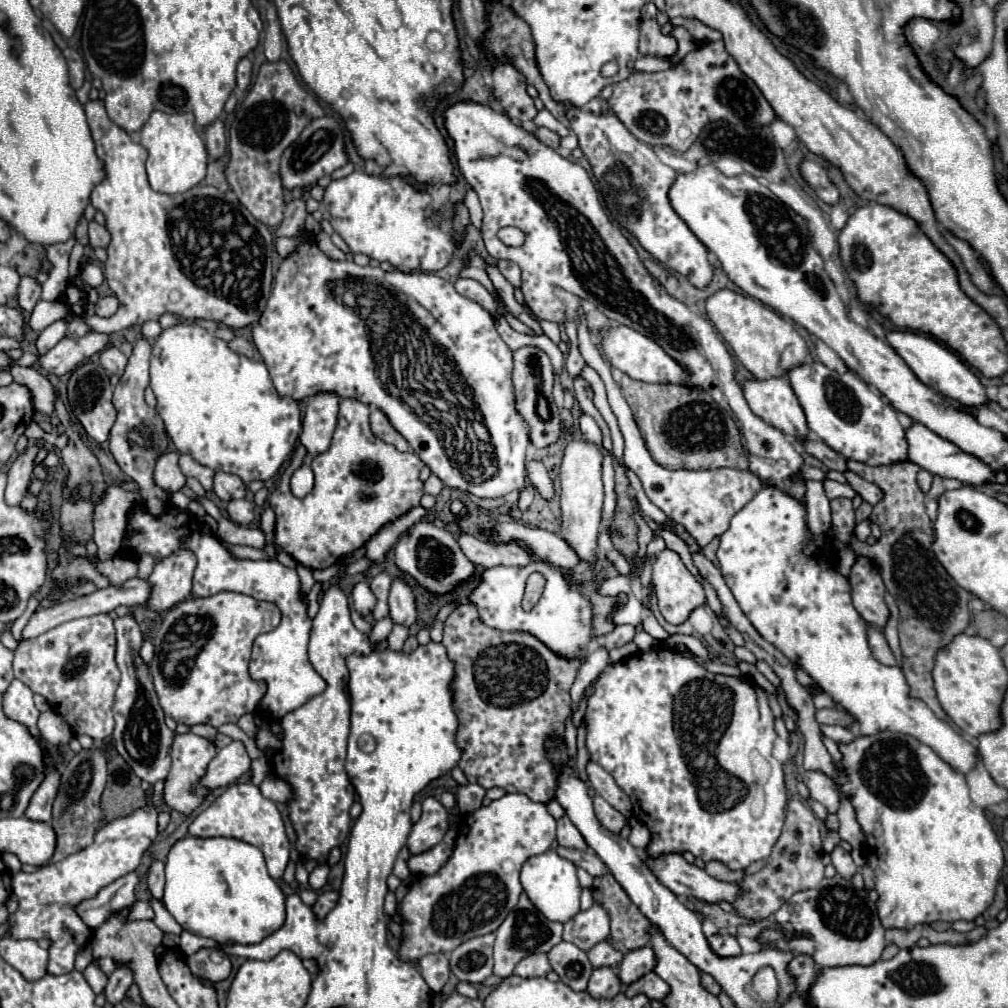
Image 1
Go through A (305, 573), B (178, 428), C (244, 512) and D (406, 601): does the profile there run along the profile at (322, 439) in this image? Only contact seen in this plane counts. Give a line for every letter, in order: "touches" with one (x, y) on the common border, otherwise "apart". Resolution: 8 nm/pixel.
A: apart
B: touches (301, 425)
C: apart
D: apart

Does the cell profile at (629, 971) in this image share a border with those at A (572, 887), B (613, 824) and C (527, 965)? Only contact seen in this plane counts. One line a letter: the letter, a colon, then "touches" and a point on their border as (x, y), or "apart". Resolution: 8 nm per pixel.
A: apart
B: apart
C: apart

